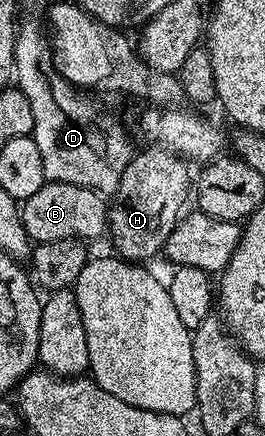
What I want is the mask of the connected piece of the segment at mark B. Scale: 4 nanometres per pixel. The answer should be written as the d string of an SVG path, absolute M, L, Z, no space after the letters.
M49 181L22 202L20 218L29 238L36 243L75 237L89 239L88 237L101 236L103 238L108 223L108 205L105 198L94 189Z

